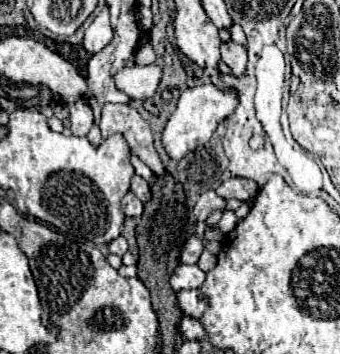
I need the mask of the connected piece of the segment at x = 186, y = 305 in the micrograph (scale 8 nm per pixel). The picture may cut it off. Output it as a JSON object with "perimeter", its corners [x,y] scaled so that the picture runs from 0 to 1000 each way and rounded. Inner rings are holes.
{"perimeter":[[[535,819],[518,836],[524,836],[529,876],[559,898],[588,898],[600,887],[600,876],[612,870],[606,836],[588,831],[582,819]]]}

